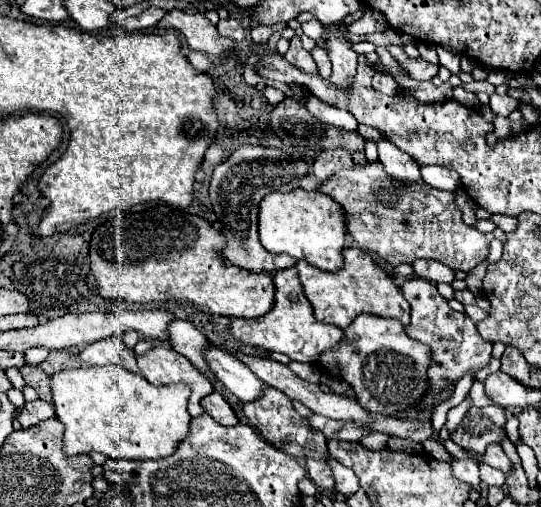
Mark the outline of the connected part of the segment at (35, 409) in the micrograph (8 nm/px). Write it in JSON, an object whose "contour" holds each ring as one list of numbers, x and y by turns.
{"contour":[[36,399,34,403,24,405,24,411,20,415,20,423,22,423,22,427,32,427,32,425,38,425,40,421,54,419,54,417,56,417,54,405,46,403,42,399]]}

